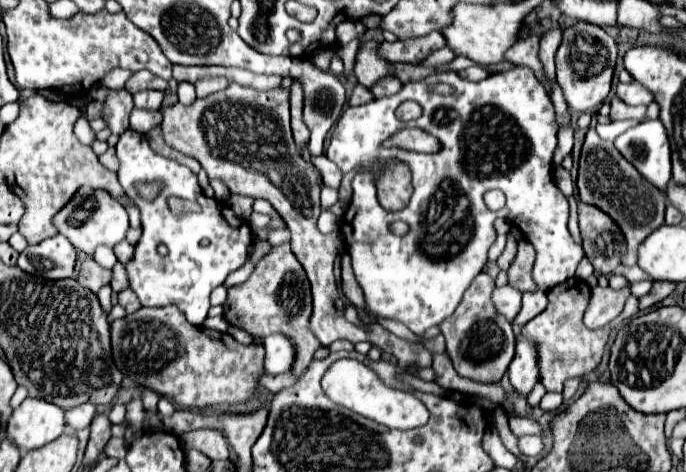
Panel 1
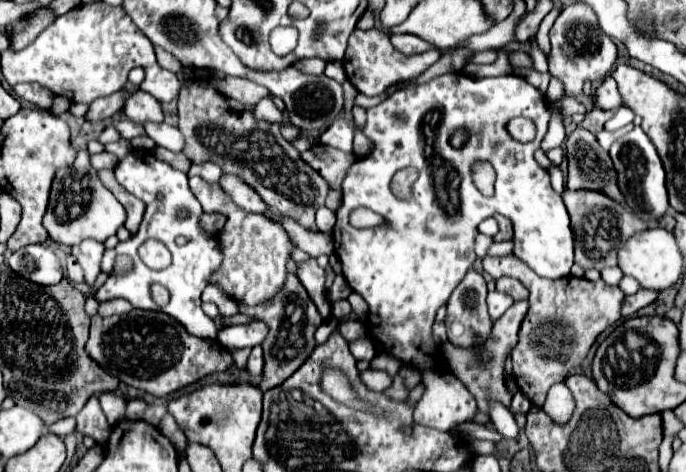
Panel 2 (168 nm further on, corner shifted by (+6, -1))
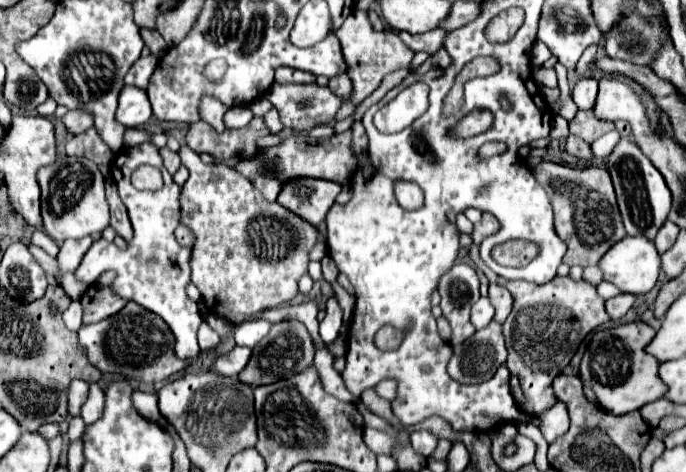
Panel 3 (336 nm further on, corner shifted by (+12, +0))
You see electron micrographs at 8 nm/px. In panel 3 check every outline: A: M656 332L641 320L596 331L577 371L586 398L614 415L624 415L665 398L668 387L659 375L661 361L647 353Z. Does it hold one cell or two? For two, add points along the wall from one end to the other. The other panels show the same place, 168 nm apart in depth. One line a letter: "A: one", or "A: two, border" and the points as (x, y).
A: one

